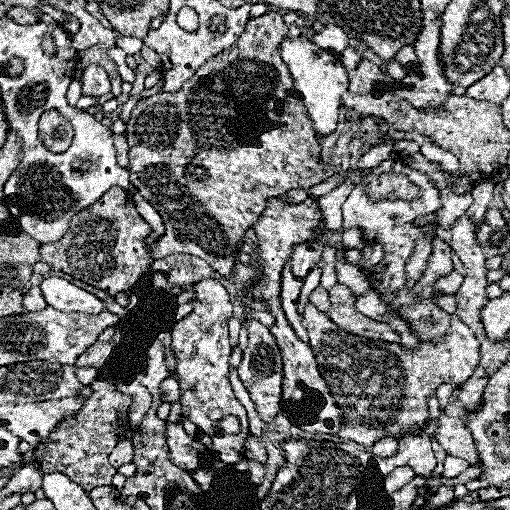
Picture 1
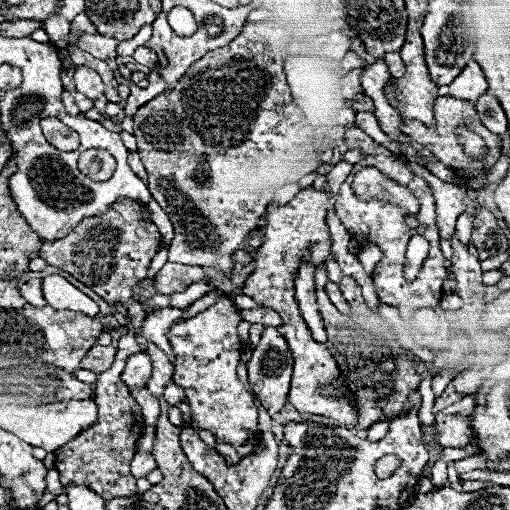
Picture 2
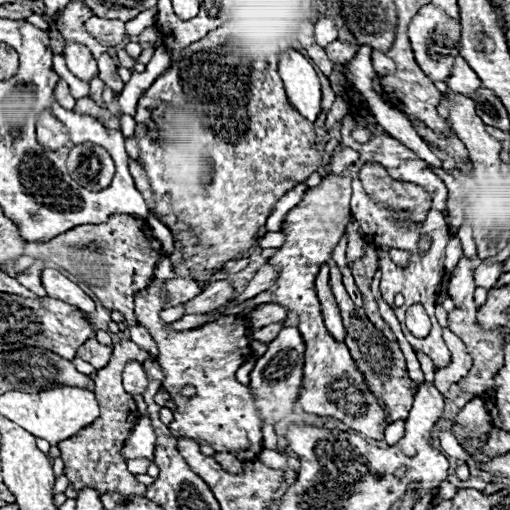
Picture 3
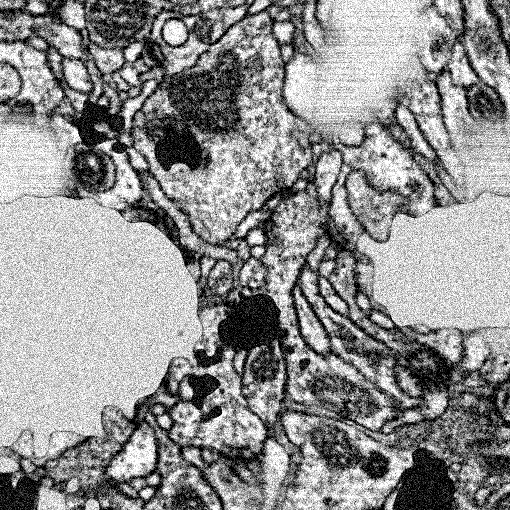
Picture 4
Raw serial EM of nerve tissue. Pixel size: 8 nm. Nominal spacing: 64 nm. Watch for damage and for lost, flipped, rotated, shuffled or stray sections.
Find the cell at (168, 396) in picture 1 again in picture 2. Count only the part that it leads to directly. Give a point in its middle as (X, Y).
(174, 394)

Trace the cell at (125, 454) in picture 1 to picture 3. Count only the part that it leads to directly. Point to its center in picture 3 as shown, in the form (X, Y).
(139, 466)

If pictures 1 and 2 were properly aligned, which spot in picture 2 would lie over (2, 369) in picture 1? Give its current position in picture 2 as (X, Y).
(4, 371)

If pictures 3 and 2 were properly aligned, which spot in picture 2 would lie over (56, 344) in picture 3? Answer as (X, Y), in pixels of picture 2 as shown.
(56, 358)

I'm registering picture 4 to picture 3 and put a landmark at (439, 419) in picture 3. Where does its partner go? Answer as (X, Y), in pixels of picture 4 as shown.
(440, 415)

